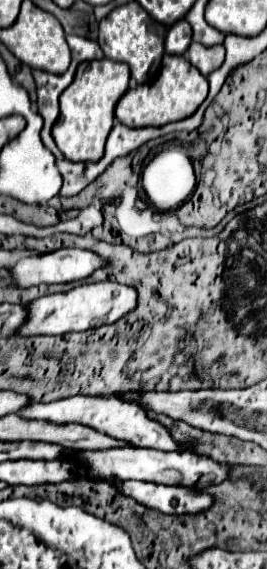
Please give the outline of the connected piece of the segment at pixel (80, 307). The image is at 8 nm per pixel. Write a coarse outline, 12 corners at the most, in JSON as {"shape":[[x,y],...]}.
{"shape":[[85,283],[35,299],[21,335],[111,325],[137,309],[129,285]]}

